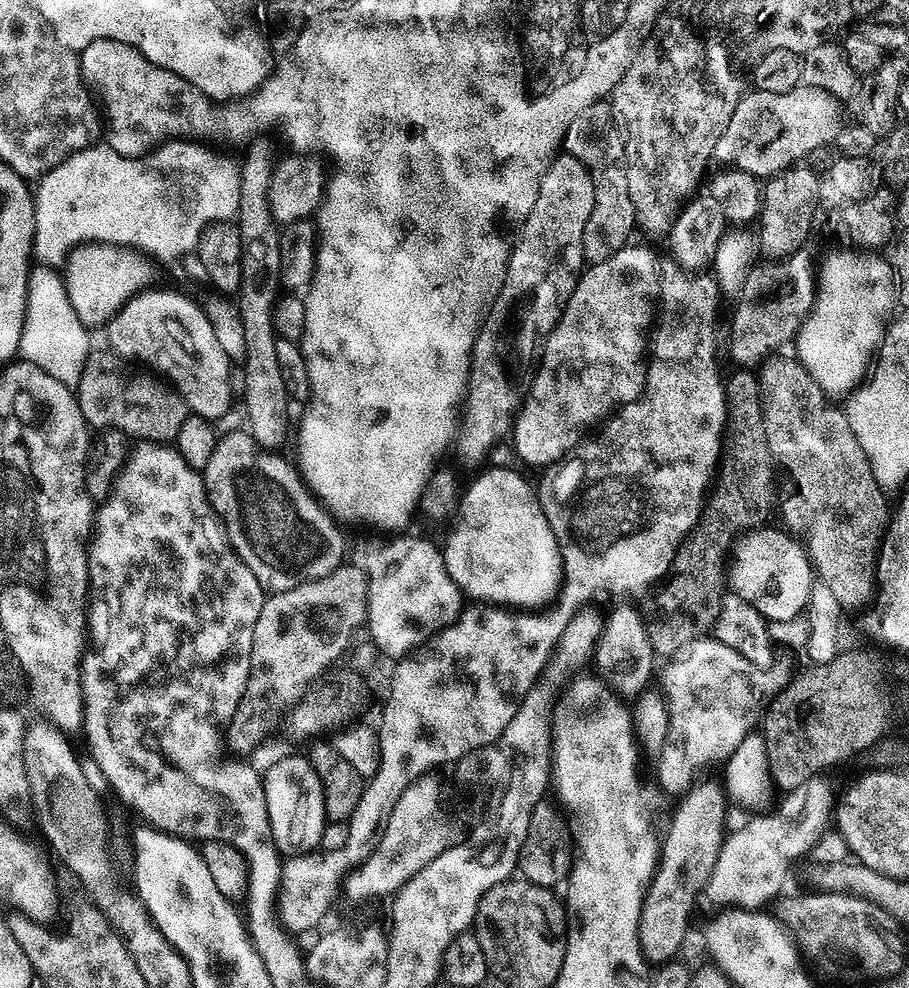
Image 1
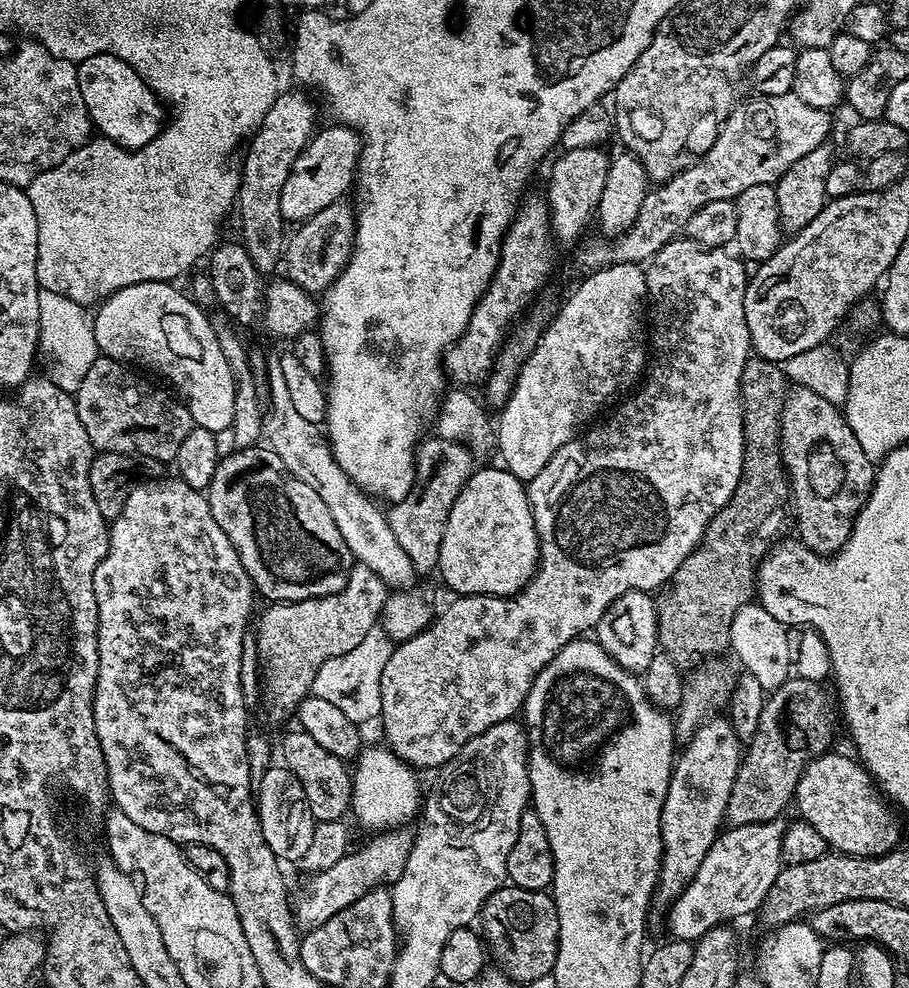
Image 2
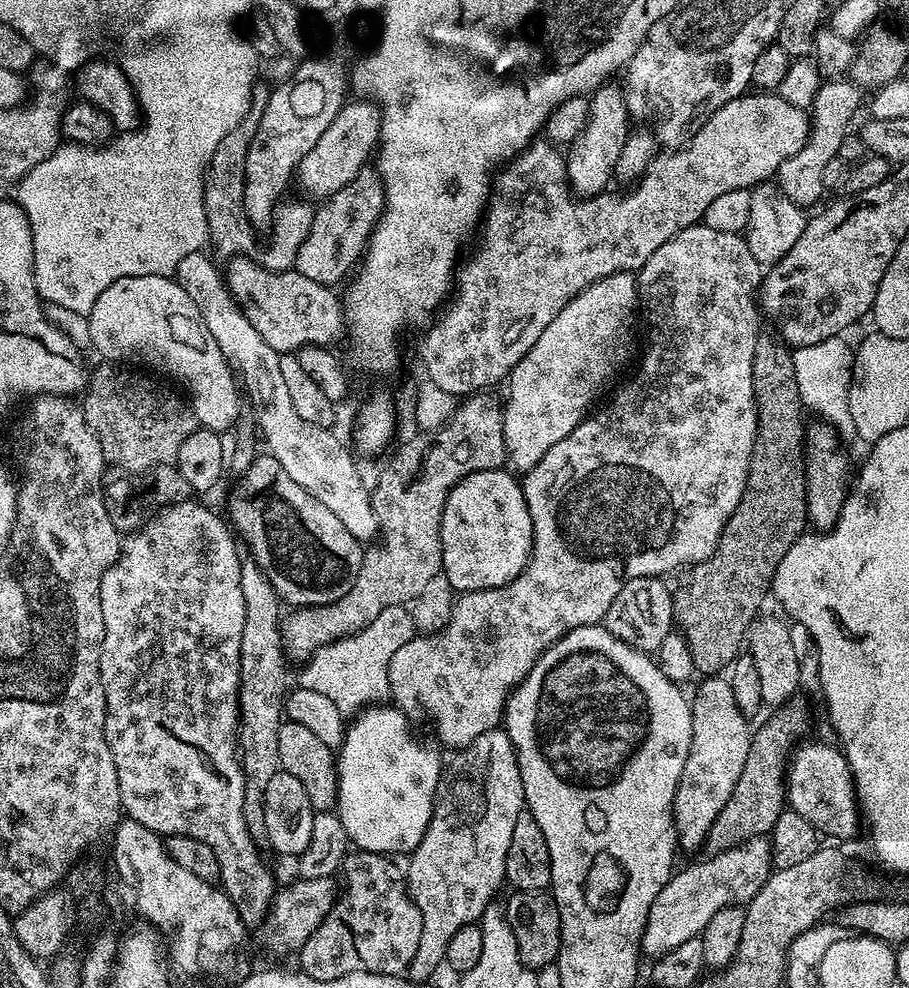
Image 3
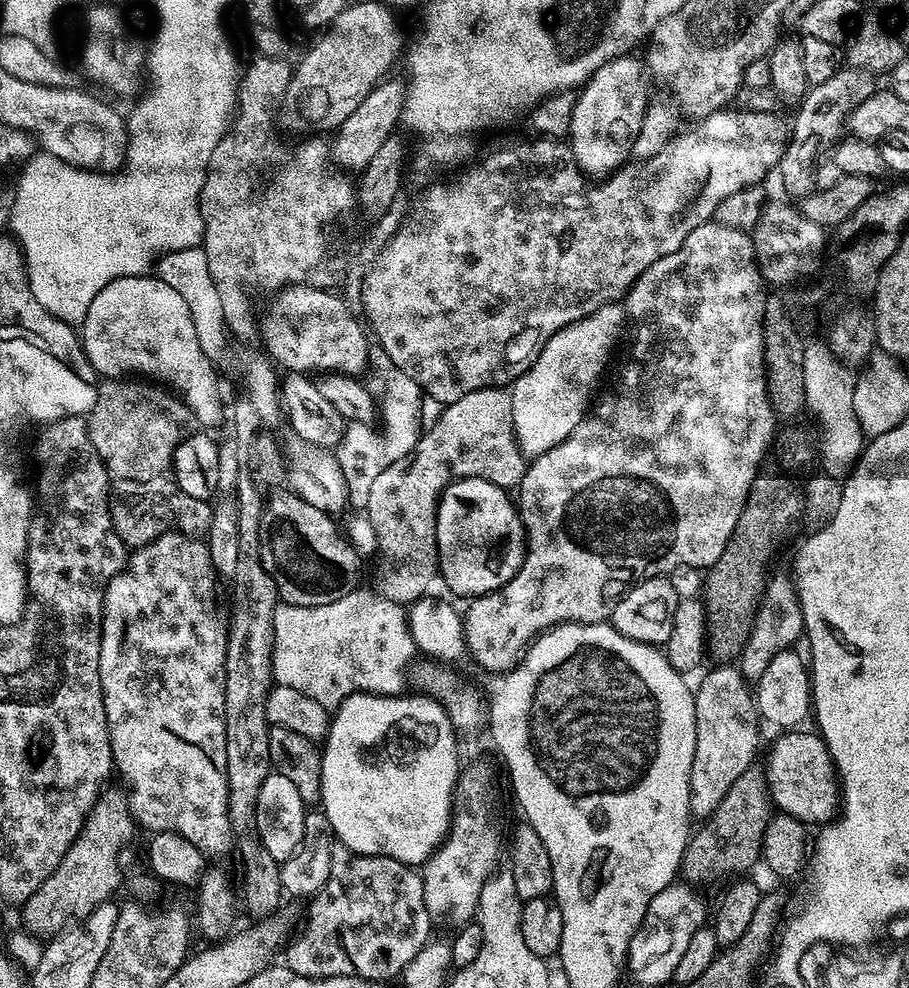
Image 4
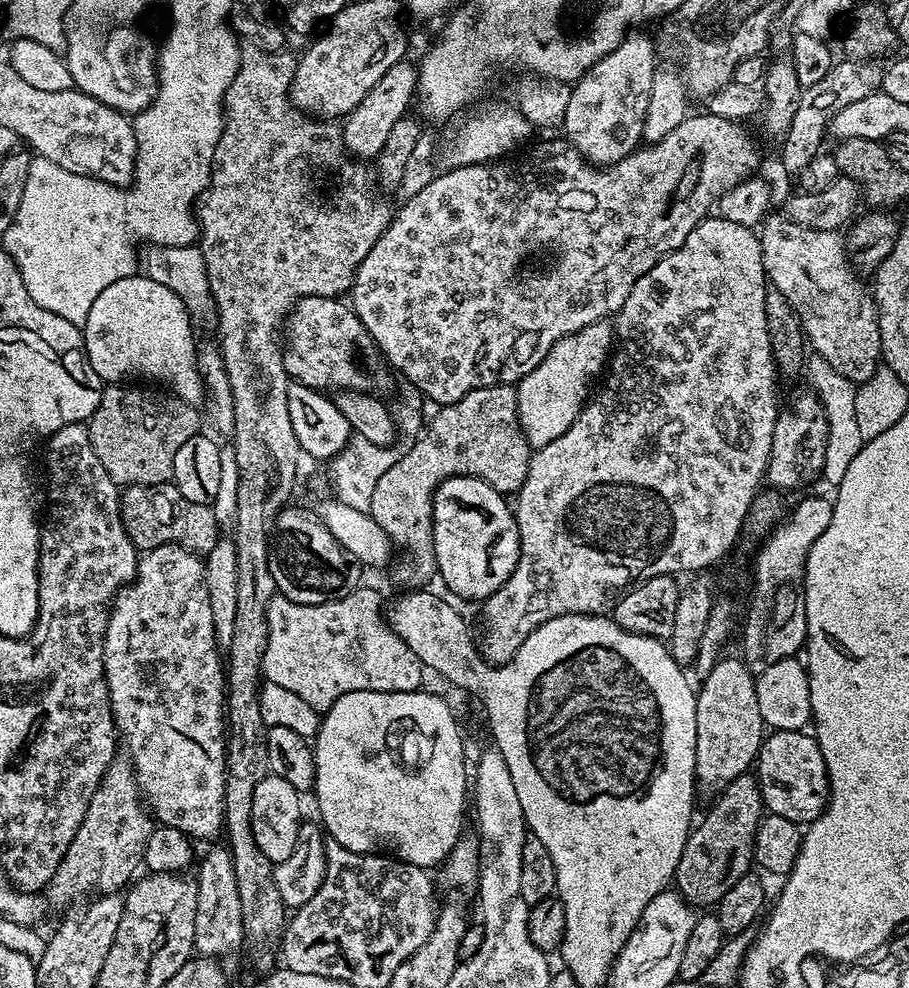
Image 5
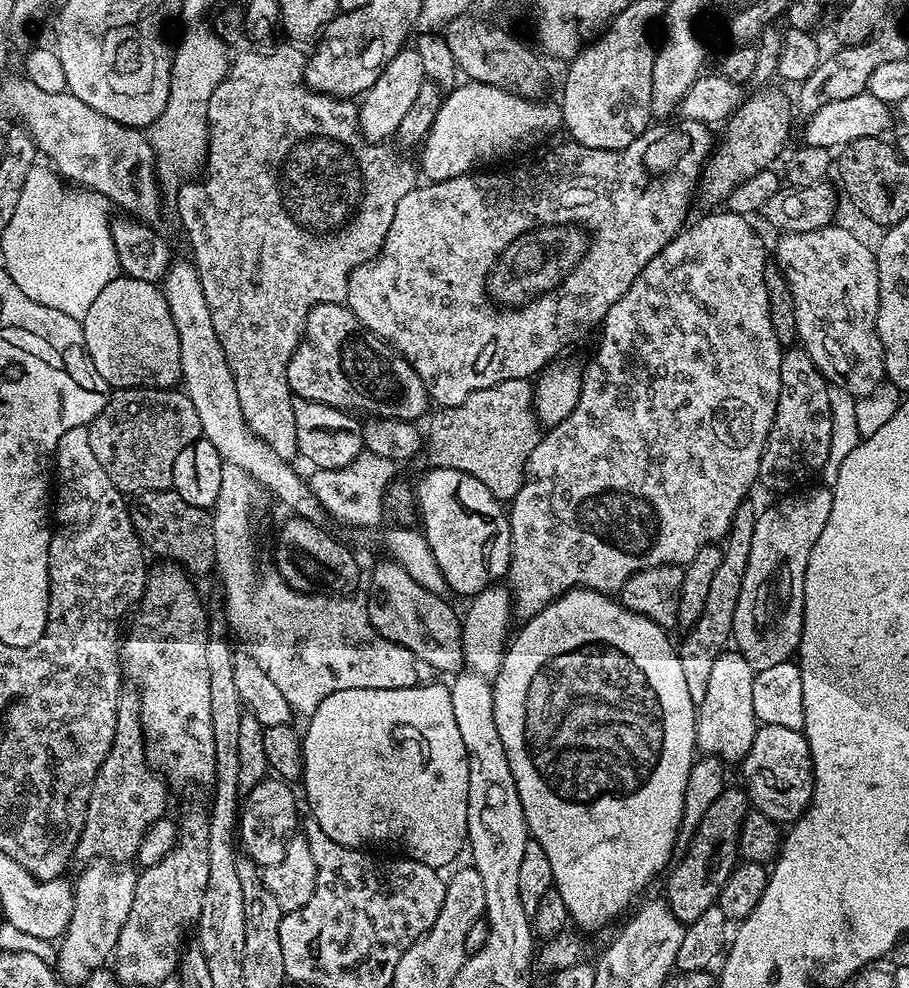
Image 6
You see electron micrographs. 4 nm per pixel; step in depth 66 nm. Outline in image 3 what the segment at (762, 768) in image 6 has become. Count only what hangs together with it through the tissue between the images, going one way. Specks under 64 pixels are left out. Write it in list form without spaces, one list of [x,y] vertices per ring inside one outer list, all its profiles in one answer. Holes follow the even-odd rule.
[[[801,743],[786,768],[786,804],[810,822],[817,832],[828,836],[852,836],[856,832],[858,801],[856,782],[848,759],[839,747]]]

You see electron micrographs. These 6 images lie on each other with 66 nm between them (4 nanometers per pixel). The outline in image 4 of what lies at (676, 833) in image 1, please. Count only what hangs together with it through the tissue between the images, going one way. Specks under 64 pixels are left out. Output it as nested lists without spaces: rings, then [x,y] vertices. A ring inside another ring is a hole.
[[[712,666],[712,669],[701,678],[700,685],[695,685],[694,695],[696,698],[696,745],[694,746],[694,762],[690,766],[690,800],[688,811],[693,817],[700,816],[699,818],[706,818],[711,812],[718,810],[718,802],[722,802],[722,798],[726,798],[730,786],[734,786],[734,782],[738,778],[742,778],[742,774],[746,774],[746,770],[757,763],[756,747],[760,744],[760,724],[762,725],[762,717],[756,710],[754,694],[750,689],[749,683],[741,675],[739,667],[736,666]]]

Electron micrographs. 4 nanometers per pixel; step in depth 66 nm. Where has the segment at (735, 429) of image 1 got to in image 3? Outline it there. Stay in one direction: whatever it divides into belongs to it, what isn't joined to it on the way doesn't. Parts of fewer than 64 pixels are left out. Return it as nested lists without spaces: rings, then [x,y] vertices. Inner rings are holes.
[[[757,335],[754,346],[752,381],[758,430],[744,493],[712,557],[695,565],[689,571],[688,584],[677,587],[672,597],[675,627],[690,646],[697,673],[704,676],[731,669],[745,647],[748,629],[761,615],[764,599],[769,599],[778,562],[794,541],[805,535],[810,524],[806,452],[802,447],[806,431],[800,421],[802,403],[795,381],[793,349],[772,336]]]

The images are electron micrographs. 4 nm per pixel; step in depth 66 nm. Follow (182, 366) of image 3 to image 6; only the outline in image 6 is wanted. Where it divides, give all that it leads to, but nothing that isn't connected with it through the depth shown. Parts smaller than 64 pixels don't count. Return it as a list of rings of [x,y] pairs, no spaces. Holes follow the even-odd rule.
[[[116,277],[95,298],[81,324],[95,372],[109,387],[171,388],[181,381],[181,344],[164,293],[153,281]]]

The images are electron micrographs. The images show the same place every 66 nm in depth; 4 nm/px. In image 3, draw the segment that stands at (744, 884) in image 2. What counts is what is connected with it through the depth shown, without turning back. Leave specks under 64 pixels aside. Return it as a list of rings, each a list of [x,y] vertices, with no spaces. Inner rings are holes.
[[[756,837],[744,844],[707,857],[708,860],[692,864],[673,873],[659,891],[647,916],[641,940],[641,953],[659,959],[676,946],[697,939],[714,914],[726,907],[746,906],[758,894],[772,873],[772,848],[767,837]]]

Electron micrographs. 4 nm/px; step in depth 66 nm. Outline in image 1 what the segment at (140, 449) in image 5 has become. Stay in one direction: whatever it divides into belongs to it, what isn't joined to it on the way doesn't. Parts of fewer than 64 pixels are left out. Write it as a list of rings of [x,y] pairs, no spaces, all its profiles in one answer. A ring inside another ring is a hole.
[[[93,350],[88,353],[86,362],[82,366],[82,374],[78,378],[74,391],[76,401],[86,418],[89,429],[96,430],[96,428],[100,428],[99,430],[123,432],[125,437],[136,442],[168,444],[175,441],[178,430],[182,430],[182,422],[186,422],[186,418],[190,414],[186,402],[174,387],[169,386],[163,379],[133,366],[128,360],[116,355],[111,350],[104,350],[104,352]]]

